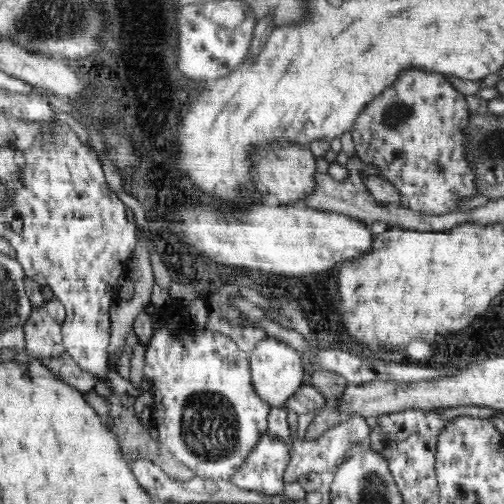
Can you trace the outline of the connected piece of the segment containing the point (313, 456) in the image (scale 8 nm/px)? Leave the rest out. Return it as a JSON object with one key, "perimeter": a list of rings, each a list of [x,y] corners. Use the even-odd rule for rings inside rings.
{"perimeter":[[[284,406],[287,413],[287,421],[292,439],[291,458],[284,472],[284,484],[296,484],[298,478],[309,472],[330,472],[334,466],[339,466],[340,461],[347,457],[359,443],[362,443],[364,436],[368,436],[368,423],[366,418],[360,415],[354,415],[351,418],[345,418],[339,425],[324,432],[323,435],[311,441],[300,441],[297,438],[298,414]]]}

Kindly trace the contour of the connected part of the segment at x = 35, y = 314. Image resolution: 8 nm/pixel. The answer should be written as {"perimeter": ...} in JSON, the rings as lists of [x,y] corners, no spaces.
{"perimeter":[[[45,306],[31,308],[23,331],[25,347],[10,361],[28,362],[32,359],[58,358],[65,354],[61,324],[51,318]]]}

